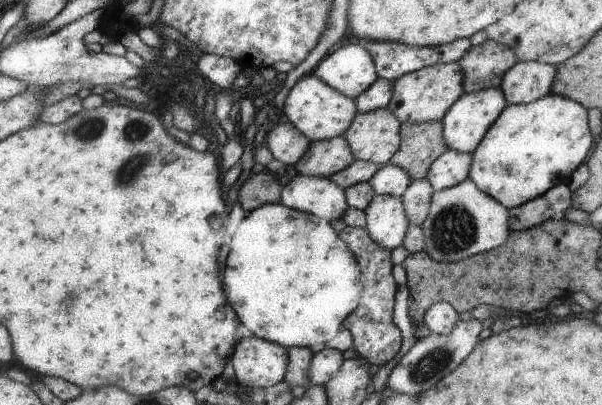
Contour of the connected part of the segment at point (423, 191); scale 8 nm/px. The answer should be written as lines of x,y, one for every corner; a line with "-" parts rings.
418,179
411,182
411,186
402,198
407,210
408,220
412,225
423,225
431,212
432,197
435,188
428,179

